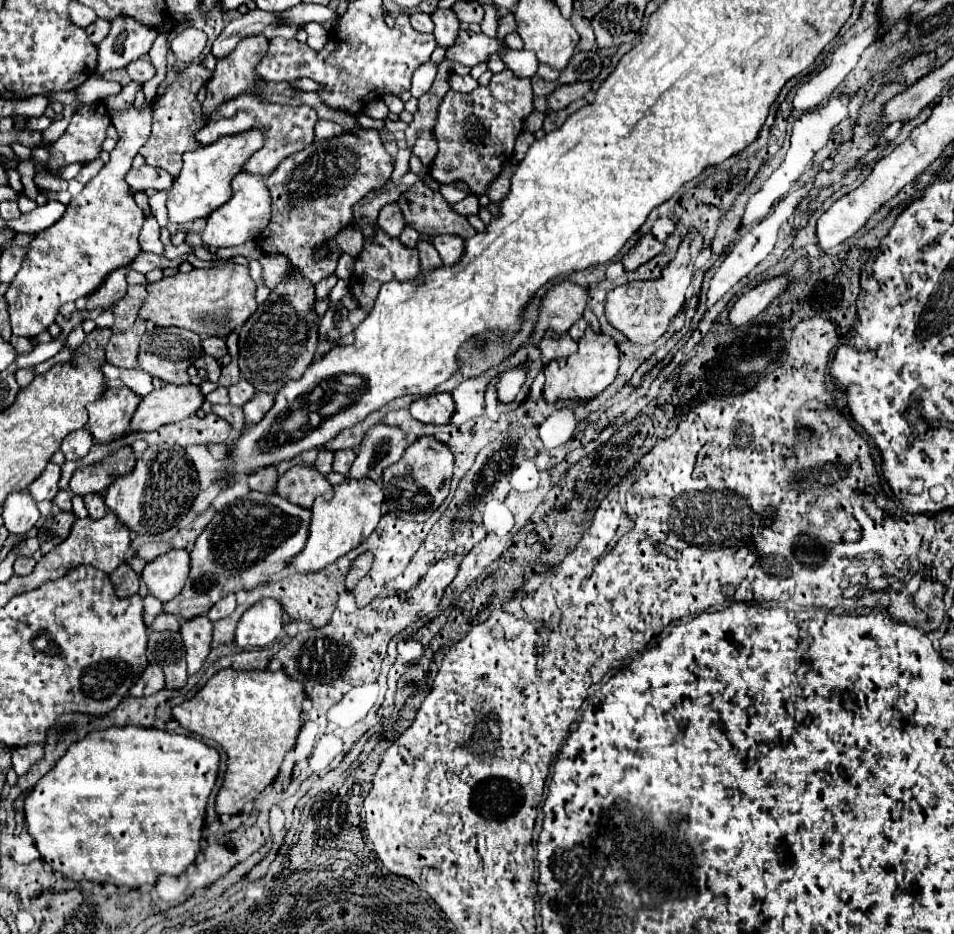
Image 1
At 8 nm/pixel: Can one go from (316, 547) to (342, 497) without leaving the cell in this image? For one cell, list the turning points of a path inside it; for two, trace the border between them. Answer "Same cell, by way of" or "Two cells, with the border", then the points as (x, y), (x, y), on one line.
Same cell, by way of (316, 546)

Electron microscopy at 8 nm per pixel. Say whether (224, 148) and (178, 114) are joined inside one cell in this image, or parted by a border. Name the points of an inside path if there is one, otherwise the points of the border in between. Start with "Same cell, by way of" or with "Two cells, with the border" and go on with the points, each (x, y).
Two cells, with the border (174, 180), (179, 178), (181, 169), (183, 168), (183, 155), (191, 151), (196, 151), (197, 149), (199, 149), (199, 147), (202, 146)

